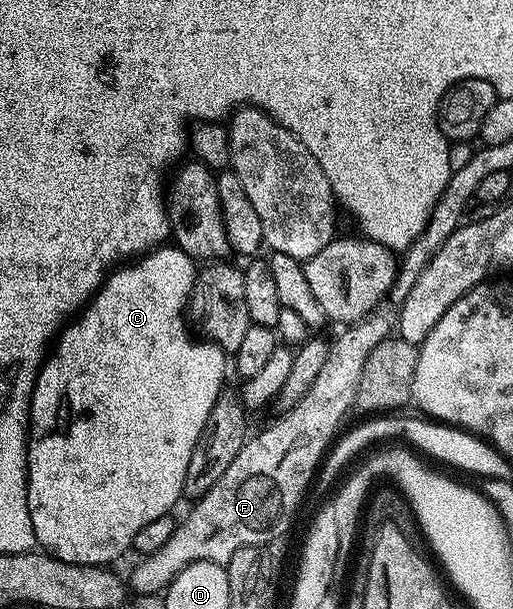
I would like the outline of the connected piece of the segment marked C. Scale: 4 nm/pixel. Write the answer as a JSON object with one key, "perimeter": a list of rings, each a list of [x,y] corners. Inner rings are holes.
{"perimeter":[[[162,244],[150,250],[149,253],[140,255],[136,260],[129,260],[124,264],[118,265],[110,273],[109,277],[105,279],[104,284],[100,286],[96,294],[89,299],[84,309],[58,333],[55,341],[52,343],[51,349],[48,351],[45,361],[41,364],[41,371],[37,373],[37,379],[33,385],[33,395],[29,401],[29,421],[27,423],[27,433],[29,435],[29,451],[27,452],[27,468],[29,469],[27,472],[27,508],[31,516],[31,528],[35,528],[37,546],[42,551],[52,554],[54,558],[58,558],[64,562],[75,562],[78,564],[113,564],[113,561],[120,554],[130,553],[133,544],[133,534],[139,532],[139,528],[144,528],[145,525],[151,524],[151,520],[156,520],[159,516],[170,513],[174,509],[172,506],[177,501],[182,501],[185,492],[183,480],[187,477],[187,463],[191,460],[191,452],[195,452],[195,444],[199,440],[199,432],[203,432],[203,424],[207,424],[207,415],[211,413],[211,404],[215,404],[215,400],[220,396],[223,387],[226,385],[225,362],[227,366],[227,355],[225,351],[220,350],[213,342],[206,342],[204,340],[193,342],[194,335],[187,325],[187,303],[189,301],[189,293],[193,287],[193,277],[197,275],[197,271],[198,267],[195,265],[194,259],[190,258],[188,254],[183,253],[175,244]]]}

